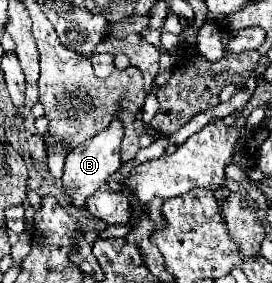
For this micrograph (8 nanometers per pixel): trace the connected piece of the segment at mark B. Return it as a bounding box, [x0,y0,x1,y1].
[62,119,124,215]

